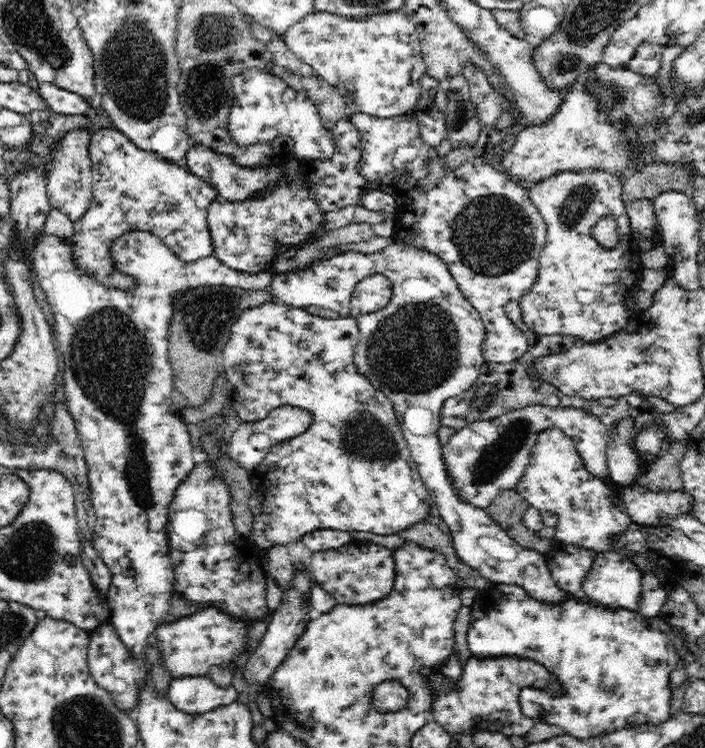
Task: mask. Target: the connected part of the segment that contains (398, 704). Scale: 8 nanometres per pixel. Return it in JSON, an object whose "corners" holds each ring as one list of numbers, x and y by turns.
{"corners":[[385,680,372,691,370,703,378,713,395,713,407,705,410,697,406,687,399,680]]}

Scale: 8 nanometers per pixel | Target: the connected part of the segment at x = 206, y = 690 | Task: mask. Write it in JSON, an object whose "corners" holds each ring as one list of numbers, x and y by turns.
{"corners":[[205,676,172,680,169,696,169,700,178,710,190,714,206,714,215,708,232,704,240,698,232,685,220,688]]}

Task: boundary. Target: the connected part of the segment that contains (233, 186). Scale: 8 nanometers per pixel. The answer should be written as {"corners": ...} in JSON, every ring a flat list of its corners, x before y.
{"corners":[[194,145,194,148,186,156,185,167,191,174,198,176,206,185,212,187,218,195,226,197,228,200,244,200,246,196,264,189,272,183,278,176,279,171,276,167,256,169,241,168,234,164,228,156,220,156,216,152,210,151,205,146]]}

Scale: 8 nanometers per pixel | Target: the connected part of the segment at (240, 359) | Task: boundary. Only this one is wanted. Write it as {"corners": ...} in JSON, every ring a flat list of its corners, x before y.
{"corners":[[278,302,246,308,246,310,242,310,239,318,240,321,232,325,228,342,224,344,218,361,220,371,224,372,226,380,235,388,235,398,231,407,235,418,244,424,256,424,256,422,266,420,274,409,285,406,306,409,314,417,314,425,304,434,272,446,267,451,264,460,257,467,249,470,252,479,252,494,247,503,253,520,252,526,250,526,250,534,248,534,248,543,254,544,264,554,266,550,270,550,274,546,296,544,296,542,303,540,303,536,319,530,339,530,349,533,372,532,372,534,378,534,378,536,390,536,390,534,399,535,401,532,410,531,417,527,417,524,423,523,426,516,430,514,430,504,433,503,433,498,418,472,391,402,382,391,379,391,368,380,367,376,360,374,358,370,355,363,355,348,359,343,359,328,354,316,345,319,340,317,336,319,319,317,308,313,305,308]]}

